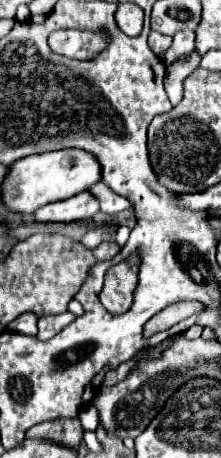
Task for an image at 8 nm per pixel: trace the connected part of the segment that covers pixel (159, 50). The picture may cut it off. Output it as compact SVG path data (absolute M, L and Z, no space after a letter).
M152 32L152 34L150 34L150 48L152 48L152 52L154 52L156 56L162 56L162 54L170 48L170 44L172 44L172 38L162 36L162 34L158 34L158 32Z

